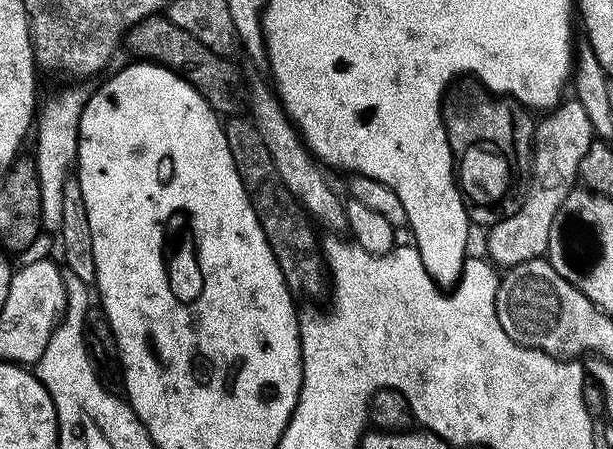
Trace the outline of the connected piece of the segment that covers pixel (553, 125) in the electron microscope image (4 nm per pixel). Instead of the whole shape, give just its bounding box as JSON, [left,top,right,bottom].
[486,99,596,269]

